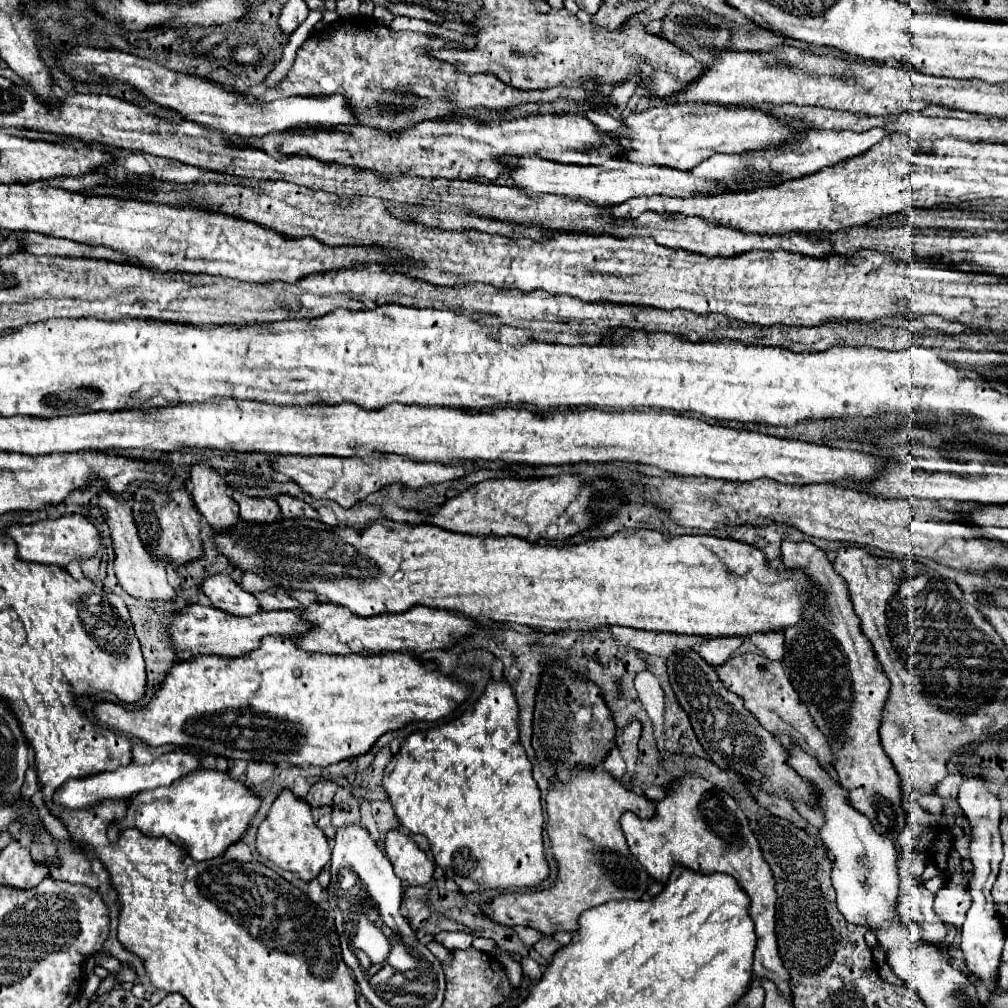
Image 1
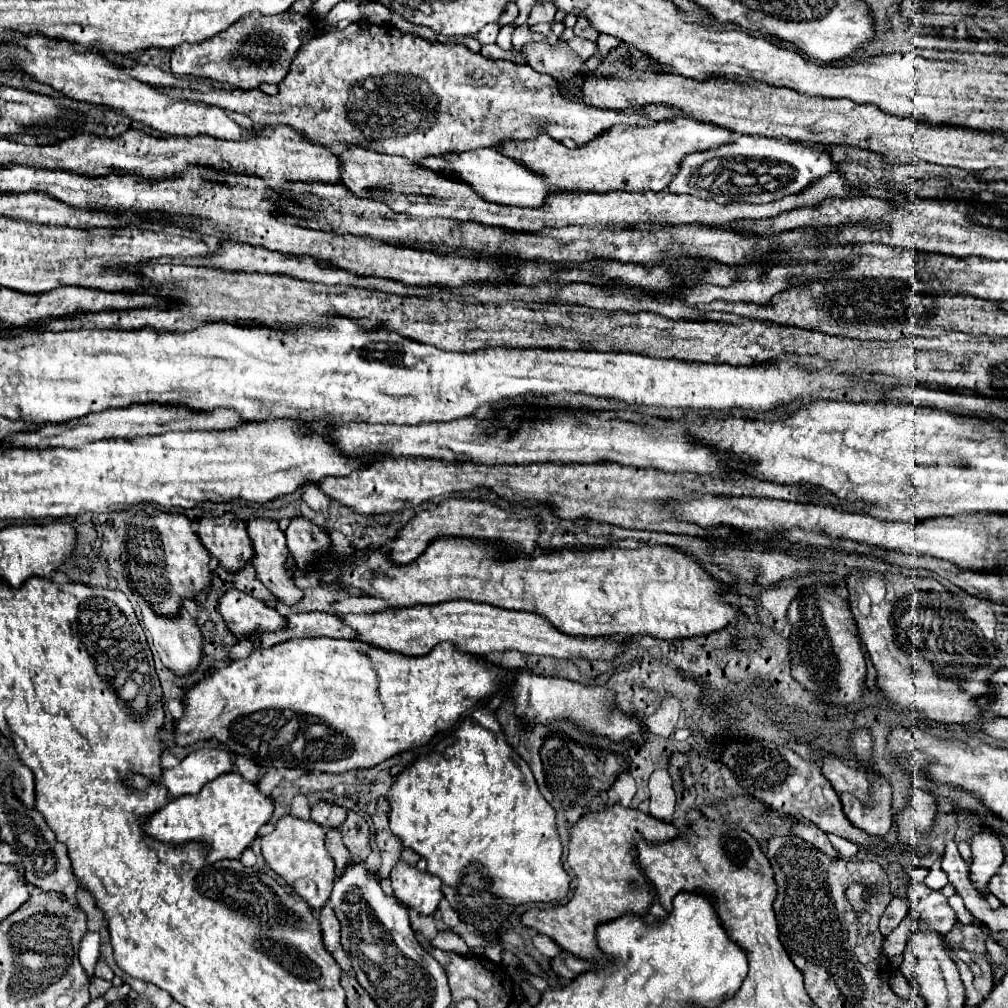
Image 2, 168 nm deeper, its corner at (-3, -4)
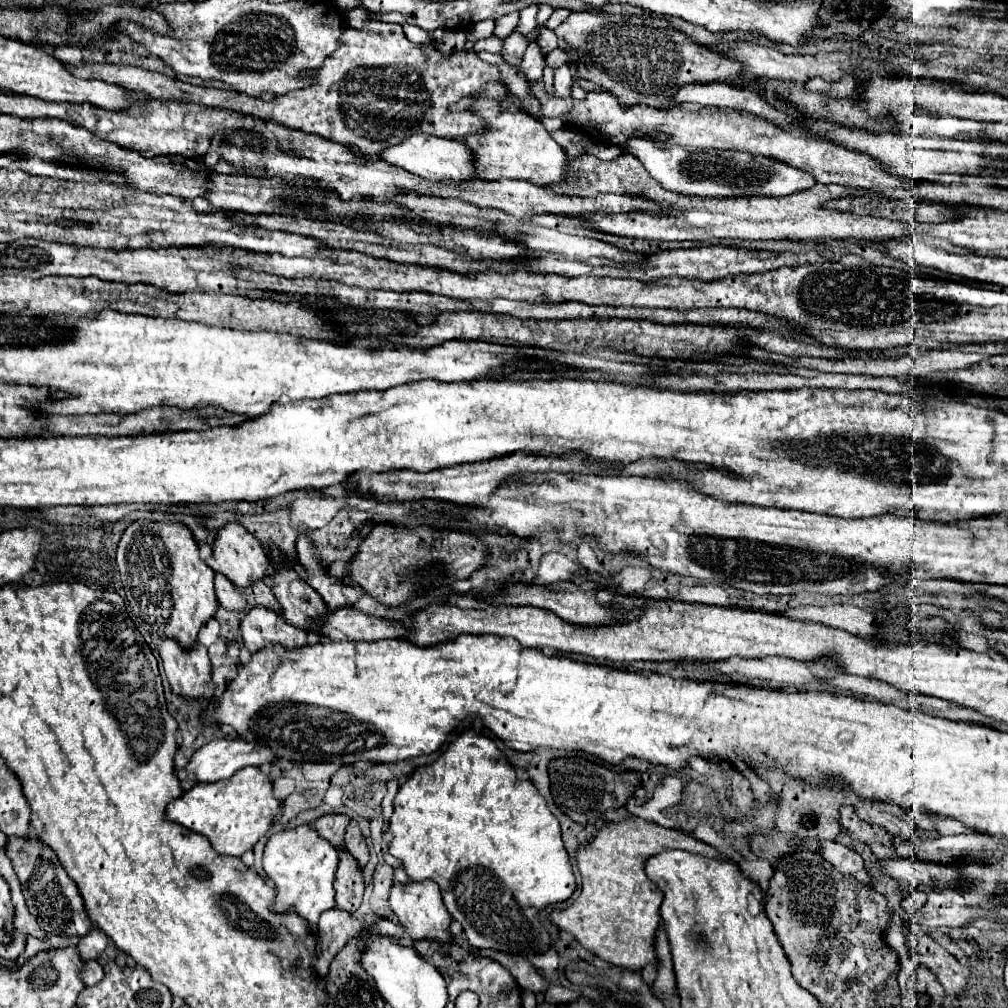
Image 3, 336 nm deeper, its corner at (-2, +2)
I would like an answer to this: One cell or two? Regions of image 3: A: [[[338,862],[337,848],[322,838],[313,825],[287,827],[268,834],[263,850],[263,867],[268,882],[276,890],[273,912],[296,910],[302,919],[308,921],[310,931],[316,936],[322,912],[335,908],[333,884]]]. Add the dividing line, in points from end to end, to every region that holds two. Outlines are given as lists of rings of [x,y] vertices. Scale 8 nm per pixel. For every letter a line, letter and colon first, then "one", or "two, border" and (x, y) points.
A: one

